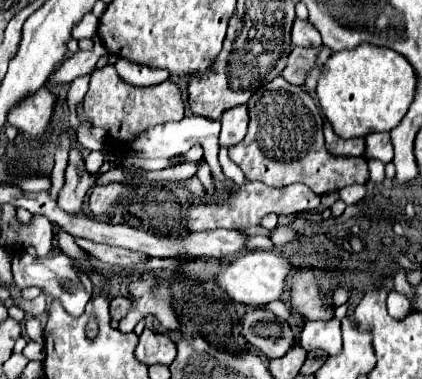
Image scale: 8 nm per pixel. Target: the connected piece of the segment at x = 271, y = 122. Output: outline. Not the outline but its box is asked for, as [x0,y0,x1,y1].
[228,76,369,196]

